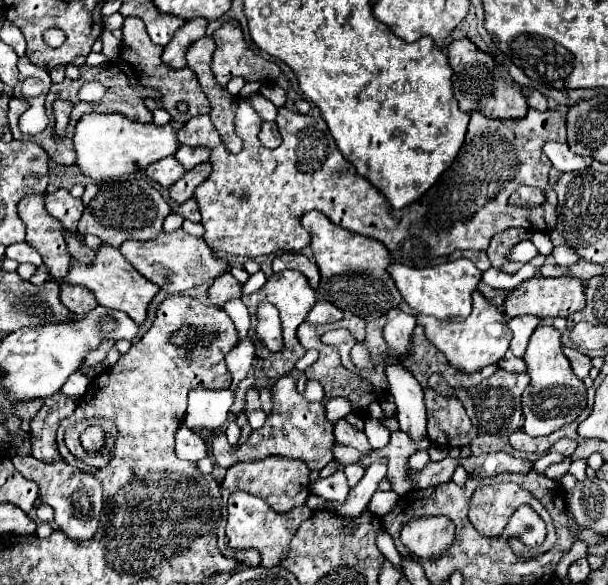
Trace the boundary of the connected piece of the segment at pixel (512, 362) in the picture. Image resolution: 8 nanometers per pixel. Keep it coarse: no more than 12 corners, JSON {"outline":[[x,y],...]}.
{"outline":[[511,350],[499,360],[499,368],[507,372],[525,372],[523,358]]}

